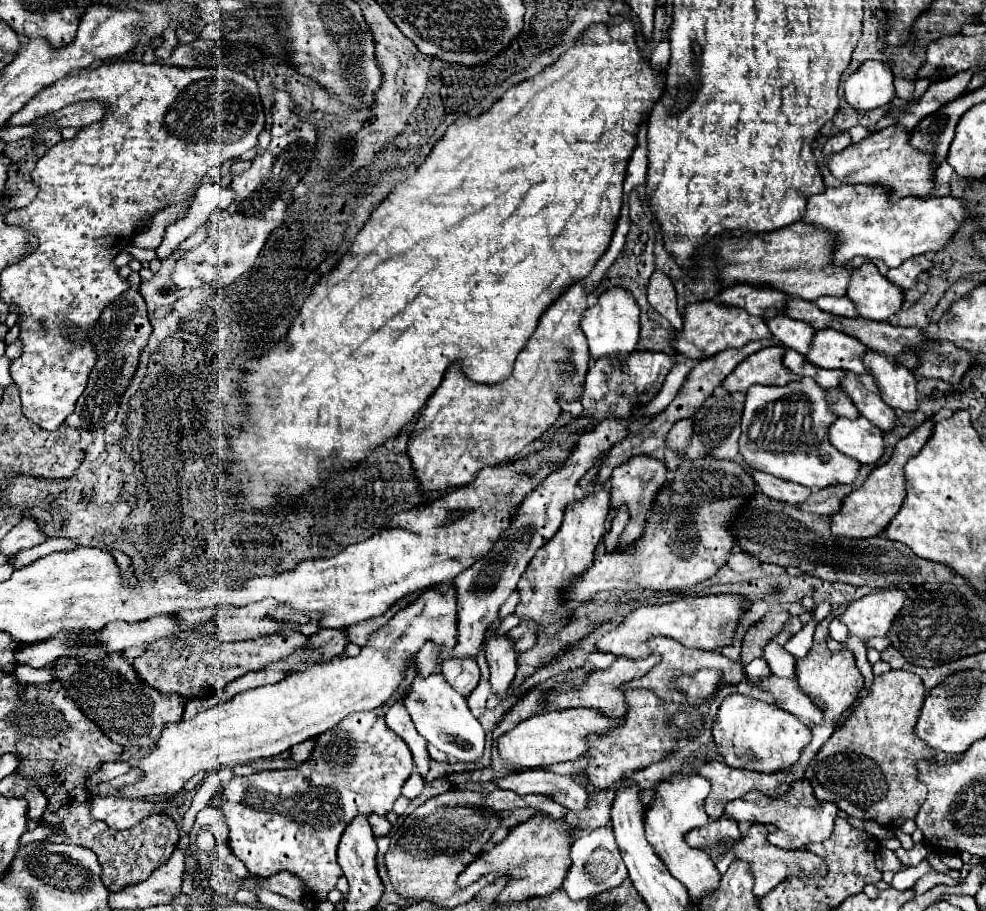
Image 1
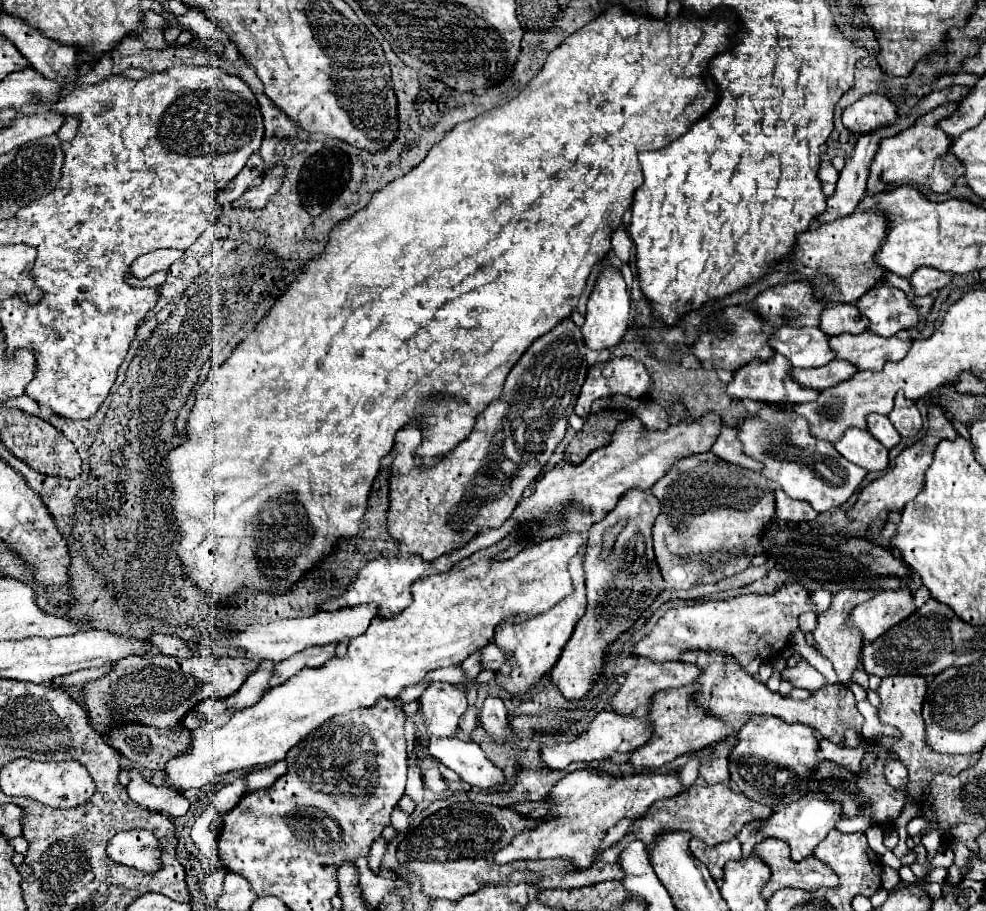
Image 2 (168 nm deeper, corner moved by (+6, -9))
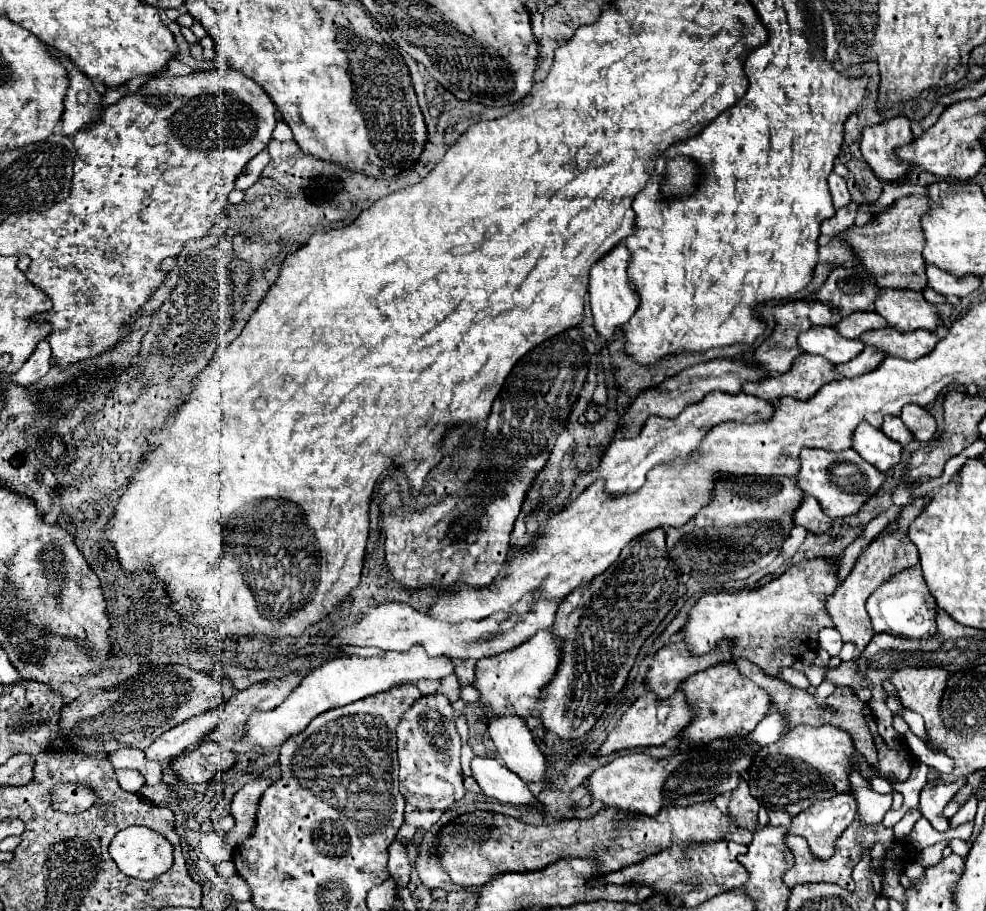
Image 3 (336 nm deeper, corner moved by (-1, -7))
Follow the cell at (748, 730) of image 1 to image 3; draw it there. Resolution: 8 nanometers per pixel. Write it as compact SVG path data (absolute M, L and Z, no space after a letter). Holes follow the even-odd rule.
M794 726L776 744L764 746L754 756L748 770L750 794L770 810L784 810L798 814L814 800L832 798L834 794L850 790L848 770L850 764L858 764L864 778L878 774L862 756L858 756L850 736L834 726Z

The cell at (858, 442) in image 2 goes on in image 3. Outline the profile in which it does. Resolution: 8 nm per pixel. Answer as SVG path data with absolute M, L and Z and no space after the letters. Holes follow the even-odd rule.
M860 422L852 438L852 448L880 472L890 470L900 462L902 446L890 440L882 430L872 428L868 422Z

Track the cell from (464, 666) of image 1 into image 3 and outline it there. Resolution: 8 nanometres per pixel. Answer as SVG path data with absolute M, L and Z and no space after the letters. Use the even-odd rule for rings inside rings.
M430 694L416 700L416 704L404 714L404 720L398 724L398 762L400 762L400 786L406 802L412 808L424 810L448 810L458 802L466 788L462 786L462 768L460 768L460 734L456 730L456 718L452 702L444 694Z

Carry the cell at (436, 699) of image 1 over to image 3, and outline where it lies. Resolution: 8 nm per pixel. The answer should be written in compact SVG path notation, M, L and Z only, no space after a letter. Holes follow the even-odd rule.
M474 756L472 758L472 776L480 784L482 792L490 798L510 804L534 804L538 800L528 790L526 782L520 780L512 770L502 766L496 758L490 756Z

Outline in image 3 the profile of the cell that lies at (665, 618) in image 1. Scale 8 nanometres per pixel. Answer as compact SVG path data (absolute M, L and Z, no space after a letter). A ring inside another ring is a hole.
M804 560L790 566L782 576L774 578L762 588L704 594L688 614L682 626L682 640L694 656L706 654L710 648L718 648L722 640L732 642L732 654L744 656L764 670L764 674L776 676L778 668L792 666L806 652L818 648L818 630L830 626L832 620L826 612L826 598L836 590L836 566L824 560Z

